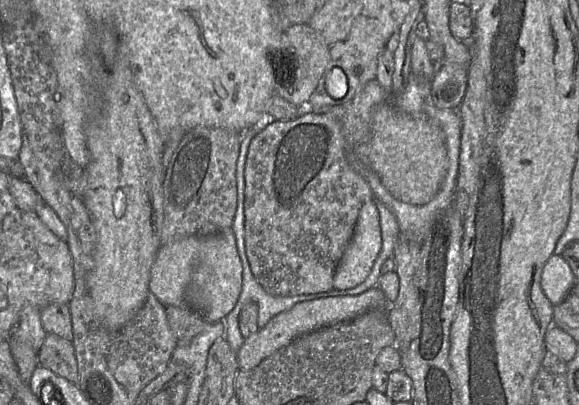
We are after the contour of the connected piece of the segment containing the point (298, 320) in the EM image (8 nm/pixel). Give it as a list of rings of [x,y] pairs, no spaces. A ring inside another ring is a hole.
[[[372,287],[358,295],[346,295],[314,299],[300,302],[291,309],[274,316],[262,329],[244,339],[236,353],[239,370],[248,371],[258,366],[265,358],[271,356],[282,347],[287,346],[300,335],[349,321],[374,309],[388,309],[390,306],[384,292],[379,287]]]

